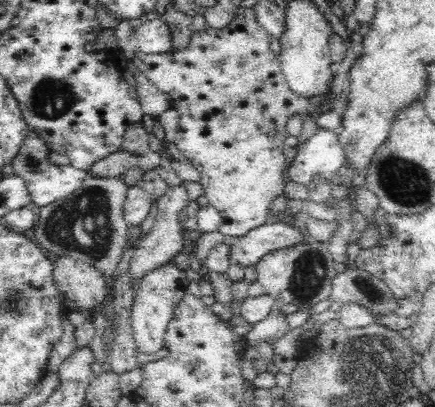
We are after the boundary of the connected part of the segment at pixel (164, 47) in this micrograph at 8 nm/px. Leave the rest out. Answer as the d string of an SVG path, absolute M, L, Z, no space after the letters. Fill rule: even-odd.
M162 19L144 21L135 28L138 49L144 54L162 54L173 49L170 27Z

